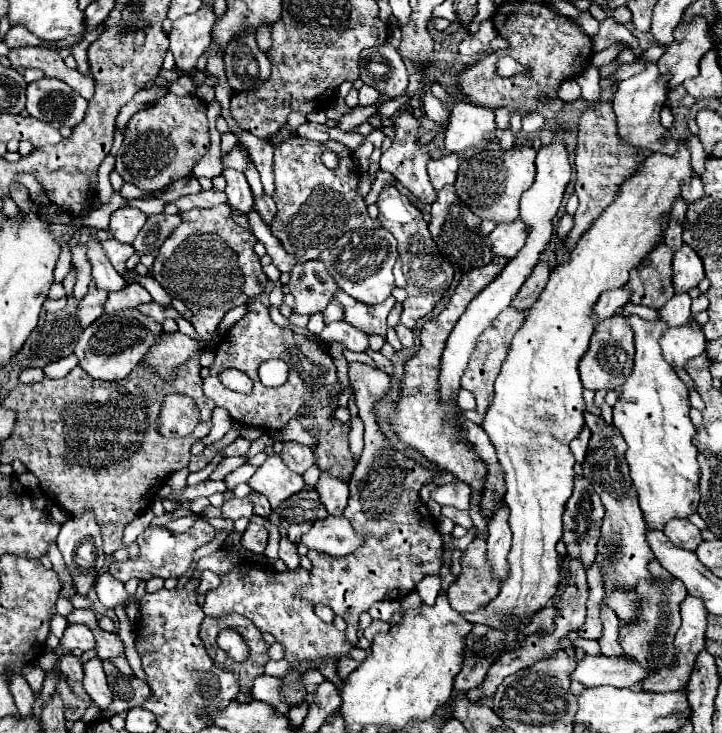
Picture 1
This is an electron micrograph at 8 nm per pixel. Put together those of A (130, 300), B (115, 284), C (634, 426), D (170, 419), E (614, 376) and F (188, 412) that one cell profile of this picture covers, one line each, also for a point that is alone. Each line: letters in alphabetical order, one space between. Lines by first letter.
A
B
C
D F
E

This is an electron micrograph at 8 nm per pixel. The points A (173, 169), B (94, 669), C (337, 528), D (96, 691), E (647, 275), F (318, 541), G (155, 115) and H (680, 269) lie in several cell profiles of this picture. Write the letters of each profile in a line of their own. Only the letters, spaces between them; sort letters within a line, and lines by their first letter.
A G
B D
C F
E
H

